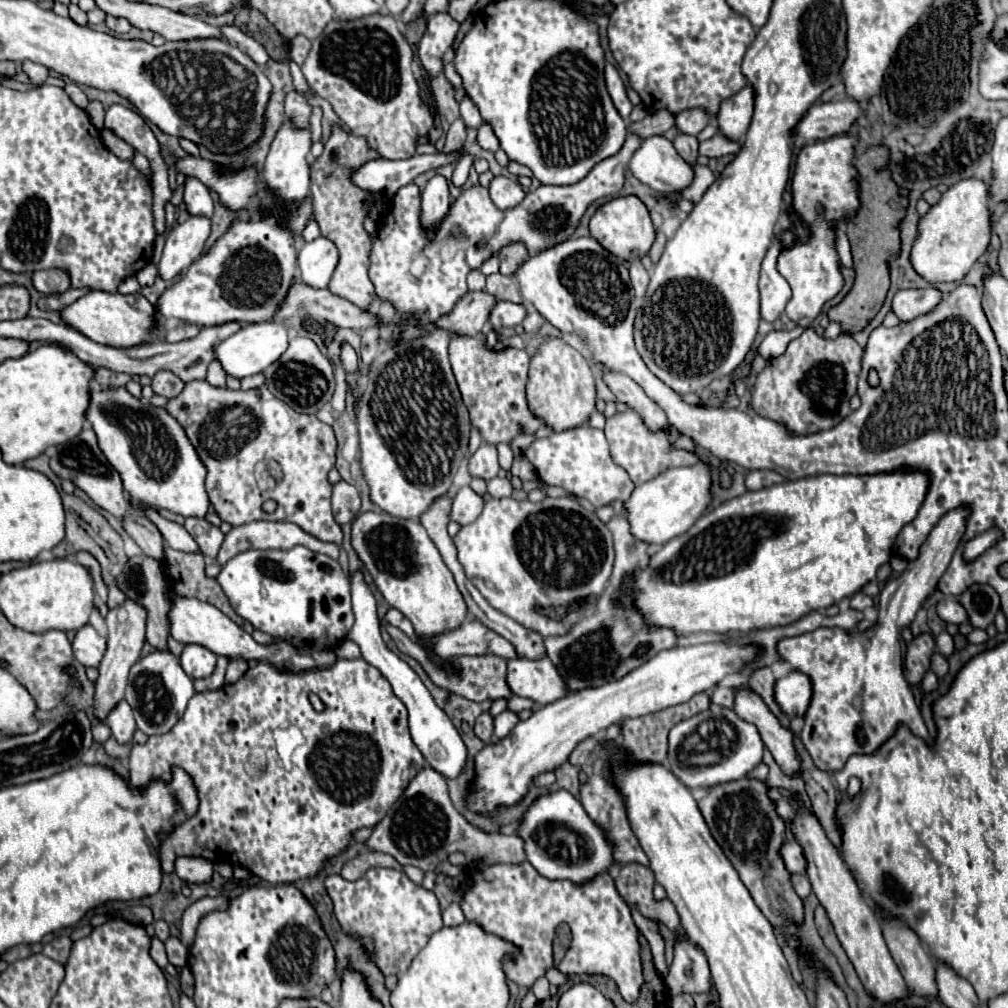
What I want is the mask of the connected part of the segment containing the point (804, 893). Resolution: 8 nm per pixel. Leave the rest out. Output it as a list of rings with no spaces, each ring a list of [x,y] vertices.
[[[793,874],[793,886],[795,886],[795,892],[801,896],[801,898],[807,898],[813,890],[811,890],[811,884],[805,876],[797,876]]]

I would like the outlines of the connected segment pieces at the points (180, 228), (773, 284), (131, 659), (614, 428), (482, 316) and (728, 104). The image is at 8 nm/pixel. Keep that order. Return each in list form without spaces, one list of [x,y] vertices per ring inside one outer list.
[[[191,216],[183,224],[177,224],[165,240],[165,250],[159,262],[159,276],[171,280],[185,270],[197,256],[211,234],[211,220],[207,216]]]
[[[777,232],[761,266],[761,278],[759,278],[761,318],[767,322],[775,322],[785,312],[785,306],[791,300],[791,288],[787,280],[777,272],[775,264],[781,248],[791,246],[793,240],[795,240],[793,232]]]
[[[127,598],[121,606],[109,610],[109,614],[105,616],[105,622],[109,628],[107,652],[99,664],[99,678],[95,682],[95,714],[101,718],[105,718],[113,710],[113,706],[125,696],[129,668],[139,660],[141,648],[145,644],[147,612],[145,612],[143,604],[137,604],[137,600]]]
[[[627,410],[625,414],[615,414],[615,416],[607,418],[605,436],[607,436],[607,442],[611,446],[611,458],[615,460],[615,464],[623,466],[629,472],[629,476],[631,476],[631,480],[635,484],[643,484],[647,480],[653,480],[655,476],[659,476],[667,468],[689,466],[689,464],[693,464],[693,462],[699,460],[693,452],[671,450],[669,448],[669,440],[667,440],[667,432],[665,430],[661,430],[661,432],[649,432],[643,426],[641,418],[633,410]]]
[[[487,290],[467,292],[455,304],[453,312],[449,316],[443,316],[437,326],[455,334],[475,336],[489,322],[489,312],[493,310],[493,304],[497,304],[497,298]]]
[[[745,86],[741,92],[731,96],[721,104],[717,124],[721,128],[721,134],[731,140],[741,140],[745,132],[749,130],[749,120],[753,118],[755,108],[755,92],[753,88]]]

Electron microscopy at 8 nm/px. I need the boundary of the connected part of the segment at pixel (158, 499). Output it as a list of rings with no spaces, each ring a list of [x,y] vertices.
[[[125,388],[91,392],[91,404],[87,410],[87,418],[93,424],[93,430],[99,440],[99,448],[111,462],[111,466],[121,474],[125,490],[139,502],[151,504],[155,508],[167,508],[169,512],[181,514],[185,518],[205,518],[209,510],[209,498],[205,492],[205,466],[199,460],[195,448],[187,440],[183,428],[171,418],[165,408],[149,406],[143,400],[133,398]]]

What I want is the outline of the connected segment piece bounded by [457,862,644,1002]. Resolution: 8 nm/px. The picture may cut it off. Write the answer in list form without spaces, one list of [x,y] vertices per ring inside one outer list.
[[[529,862],[517,866],[495,864],[471,872],[471,884],[467,892],[457,894],[457,900],[467,920],[521,948],[515,964],[503,962],[507,978],[519,986],[531,988],[553,966],[551,942],[557,924],[565,922],[571,928],[573,942],[557,970],[563,974],[605,974],[621,988],[621,996],[627,1002],[639,998],[644,983],[639,958],[641,932],[633,922],[631,908],[617,896],[613,878],[607,872],[597,874],[585,884],[569,884],[569,880],[545,880]]]

